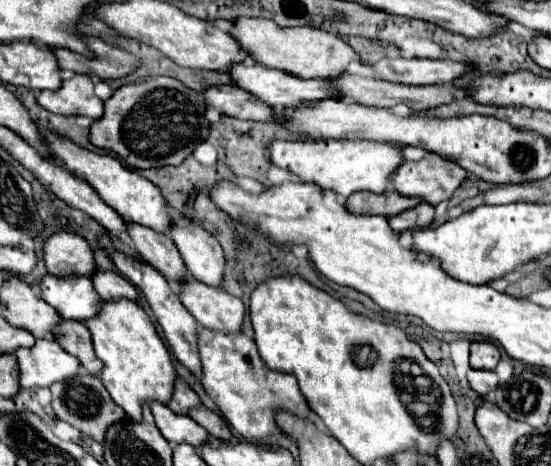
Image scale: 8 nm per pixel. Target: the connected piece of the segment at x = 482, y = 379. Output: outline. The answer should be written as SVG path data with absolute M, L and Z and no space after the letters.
M469 370L467 372L467 382L481 396L493 392L499 386L499 378L493 370Z

